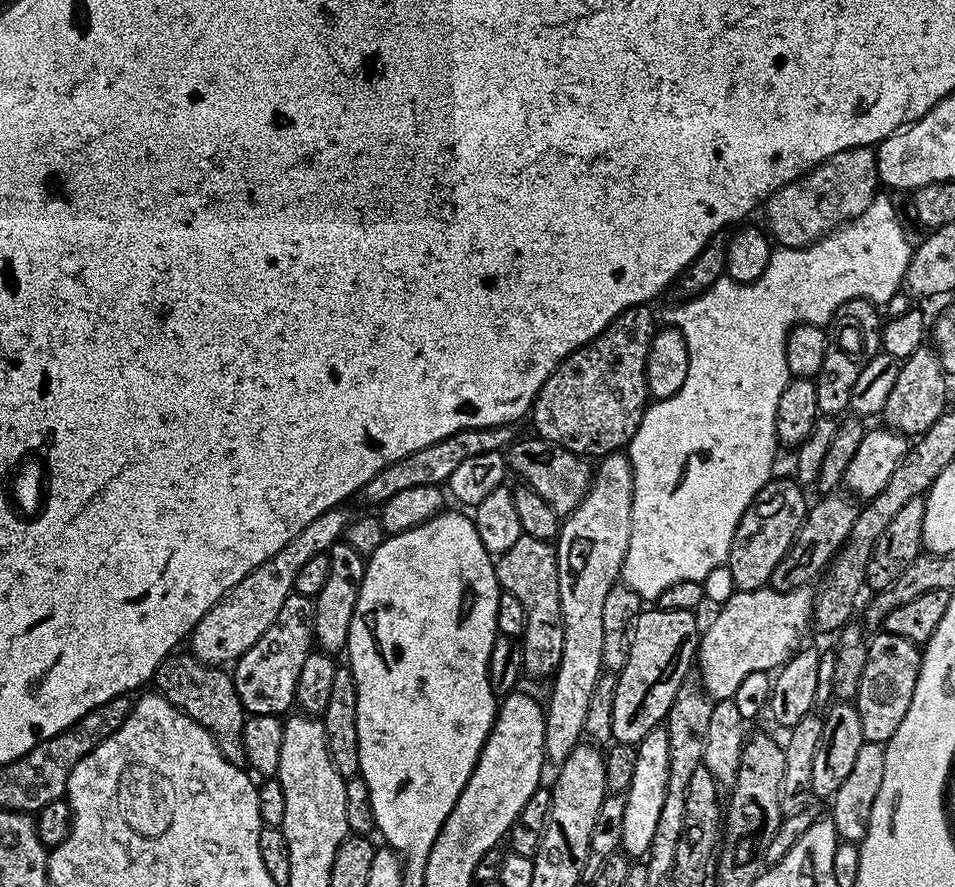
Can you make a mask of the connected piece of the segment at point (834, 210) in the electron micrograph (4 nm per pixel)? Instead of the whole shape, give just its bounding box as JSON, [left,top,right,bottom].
[762,147,880,248]

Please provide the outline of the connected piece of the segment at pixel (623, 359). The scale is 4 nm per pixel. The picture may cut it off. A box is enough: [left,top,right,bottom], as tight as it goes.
[530,306,654,458]

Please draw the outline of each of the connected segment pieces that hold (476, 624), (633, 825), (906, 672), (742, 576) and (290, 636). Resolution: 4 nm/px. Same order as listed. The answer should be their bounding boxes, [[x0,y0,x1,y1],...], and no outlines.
[[346,510,502,857],[621,727,669,860],[854,630,921,745],[727,478,810,592],[230,596,314,716]]

